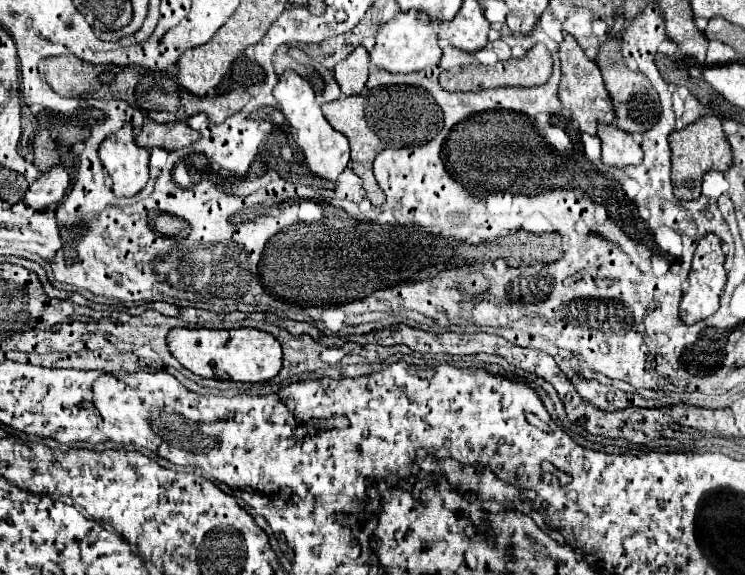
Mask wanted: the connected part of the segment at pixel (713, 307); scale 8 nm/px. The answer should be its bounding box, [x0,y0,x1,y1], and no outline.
[680,234,728,324]

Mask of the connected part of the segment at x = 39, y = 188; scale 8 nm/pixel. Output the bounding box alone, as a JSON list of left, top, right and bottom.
[24,166,70,210]

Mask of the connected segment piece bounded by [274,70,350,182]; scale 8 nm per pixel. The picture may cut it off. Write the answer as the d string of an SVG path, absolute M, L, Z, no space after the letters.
M286 70L286 72L278 78L278 84L274 86L274 98L278 100L280 110L282 110L282 114L286 116L288 124L290 124L292 128L296 128L298 146L300 146L302 152L304 152L304 158L306 158L308 168L310 168L316 176L336 182L336 178L340 176L340 172L342 172L342 170L348 166L348 162L350 162L348 138L346 138L342 132L334 130L334 128L326 122L326 118L324 118L324 114L322 114L322 110L320 110L320 106L318 106L318 102L316 102L316 96L314 96L312 86L310 86L302 76L298 76L294 70Z

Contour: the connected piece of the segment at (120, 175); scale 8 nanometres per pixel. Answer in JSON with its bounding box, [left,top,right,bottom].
[98,122,148,196]

